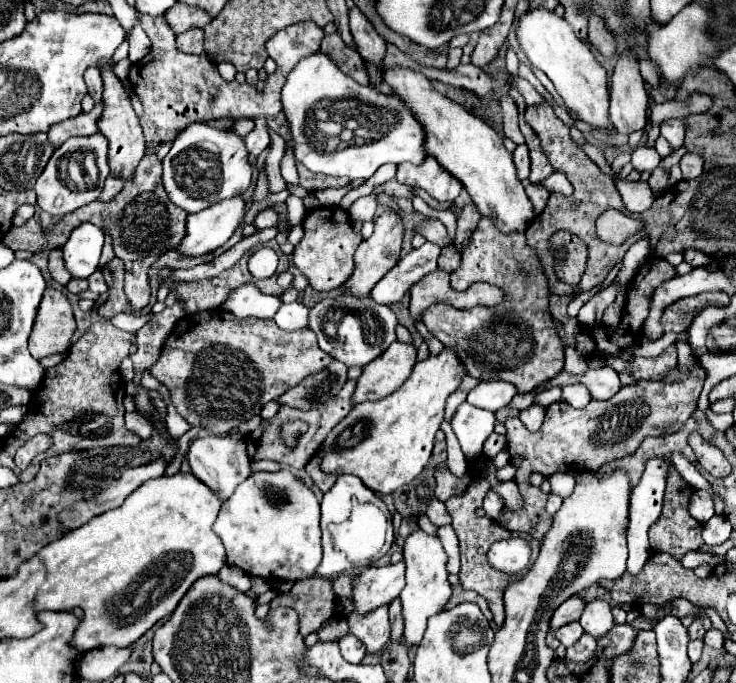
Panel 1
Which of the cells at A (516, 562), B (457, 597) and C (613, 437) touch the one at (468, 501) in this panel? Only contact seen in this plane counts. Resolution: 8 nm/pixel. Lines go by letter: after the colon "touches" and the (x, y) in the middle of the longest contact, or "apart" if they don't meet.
A: touches (497, 568)
B: touches (477, 593)
C: touches (500, 525)

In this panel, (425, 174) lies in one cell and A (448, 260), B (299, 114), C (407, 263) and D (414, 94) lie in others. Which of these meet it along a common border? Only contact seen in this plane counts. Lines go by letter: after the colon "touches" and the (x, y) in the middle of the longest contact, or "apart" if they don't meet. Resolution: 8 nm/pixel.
A: apart
B: touches (412, 163)
C: apart
D: touches (446, 170)

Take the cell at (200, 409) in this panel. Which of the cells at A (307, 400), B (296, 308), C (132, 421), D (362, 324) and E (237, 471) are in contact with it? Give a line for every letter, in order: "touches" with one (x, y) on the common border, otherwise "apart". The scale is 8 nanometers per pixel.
A: touches (303, 379)
B: touches (286, 330)
C: apart
D: touches (318, 343)
E: touches (223, 434)

